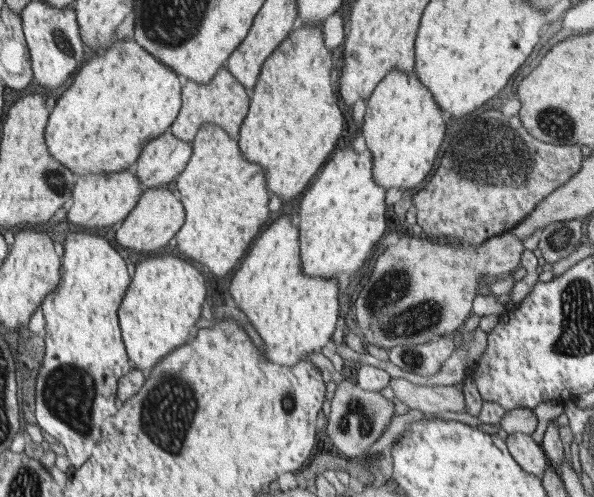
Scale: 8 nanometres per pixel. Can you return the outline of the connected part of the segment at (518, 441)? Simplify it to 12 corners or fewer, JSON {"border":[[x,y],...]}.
{"border":[[509,434],[510,455],[530,474],[542,477],[550,467],[531,436]]}

